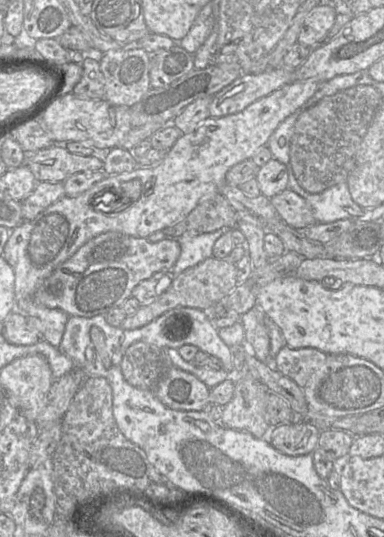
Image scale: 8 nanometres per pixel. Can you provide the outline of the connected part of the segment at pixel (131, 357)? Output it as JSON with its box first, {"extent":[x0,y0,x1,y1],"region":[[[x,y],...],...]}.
{"extent":[120,341,172,392],"region":[[[142,341],[127,348],[120,364],[122,374],[130,385],[153,392],[172,366],[166,347]]]}

